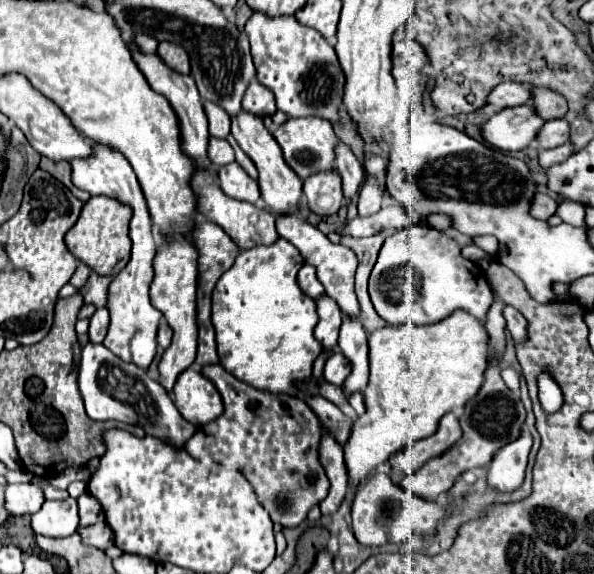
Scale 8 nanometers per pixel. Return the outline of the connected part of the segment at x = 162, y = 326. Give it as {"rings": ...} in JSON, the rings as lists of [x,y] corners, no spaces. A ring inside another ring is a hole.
{"rings":[[[163,317],[161,323],[159,323],[159,335],[157,335],[157,341],[159,341],[159,345],[161,345],[163,349],[167,349],[169,343],[171,343],[171,337],[173,337],[173,331],[171,331],[171,327],[167,325],[165,317]]]}

